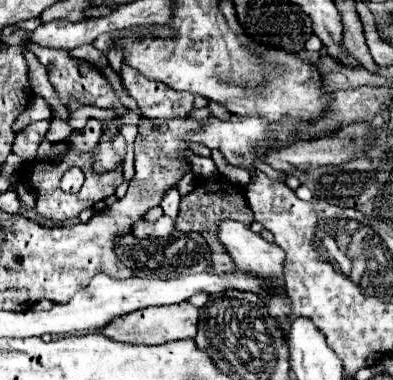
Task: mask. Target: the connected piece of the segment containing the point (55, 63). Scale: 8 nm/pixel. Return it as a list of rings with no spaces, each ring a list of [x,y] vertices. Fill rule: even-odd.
[[[27,38],[27,48],[37,56],[37,60],[47,68],[49,74],[49,82],[53,84],[57,96],[61,98],[61,102],[67,106],[69,100],[77,100],[79,104],[89,104],[89,106],[97,106],[97,108],[107,108],[107,110],[117,110],[119,116],[127,114],[127,108],[119,102],[115,90],[111,88],[111,84],[107,82],[107,78],[97,72],[91,64],[83,62],[83,60],[75,60],[69,56],[67,50],[53,50],[53,48],[43,48],[33,44]]]

